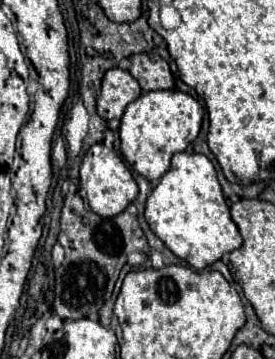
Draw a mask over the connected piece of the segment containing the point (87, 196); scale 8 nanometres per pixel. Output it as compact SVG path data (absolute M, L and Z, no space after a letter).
M101 143L93 145L85 153L79 173L78 193L97 215L103 215L103 217L119 215L139 193L137 183L124 160L113 149L107 149Z

